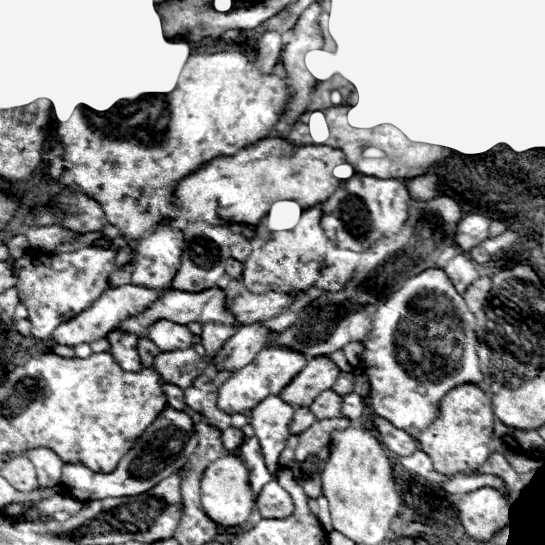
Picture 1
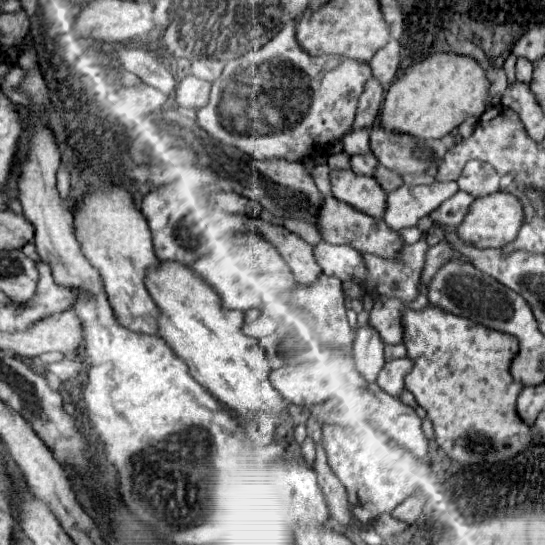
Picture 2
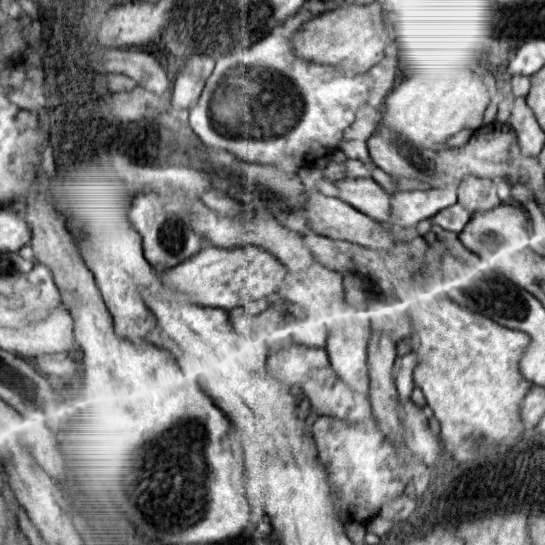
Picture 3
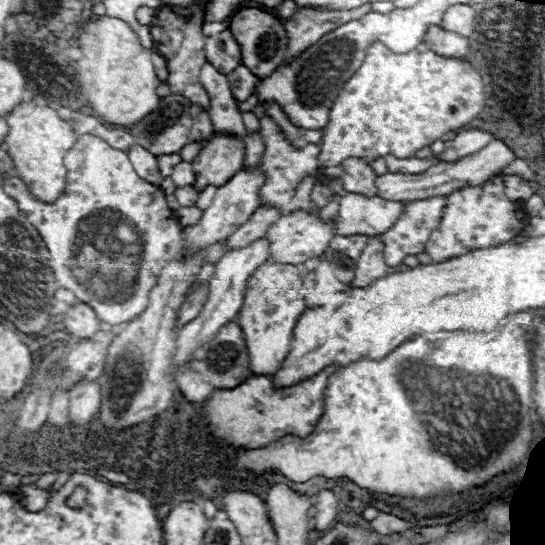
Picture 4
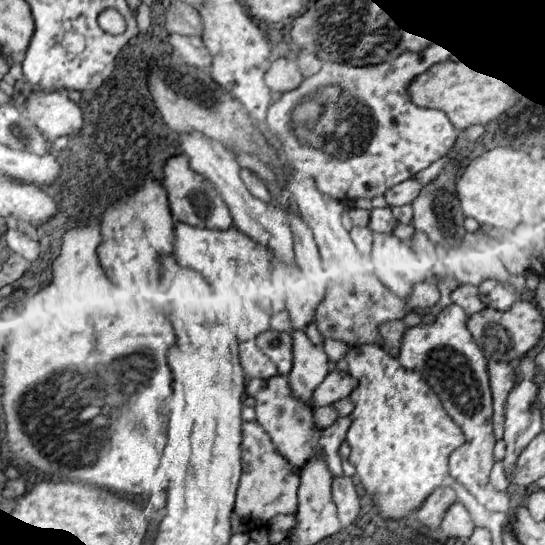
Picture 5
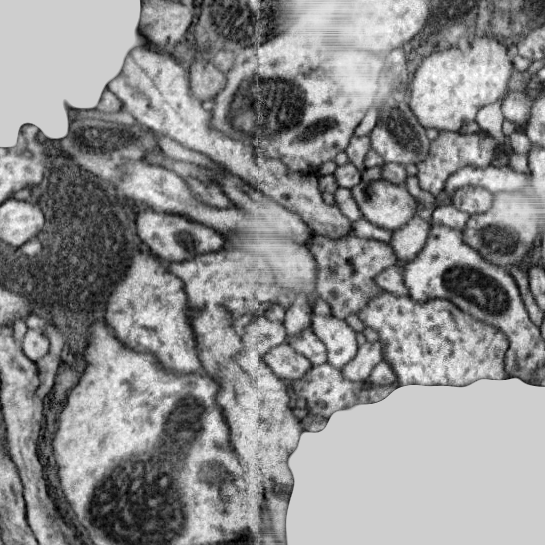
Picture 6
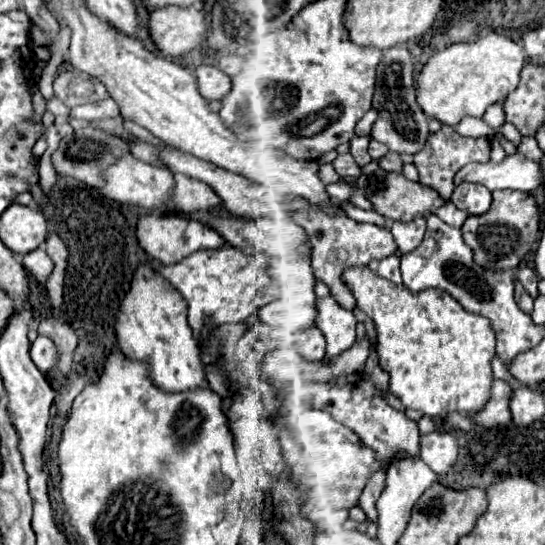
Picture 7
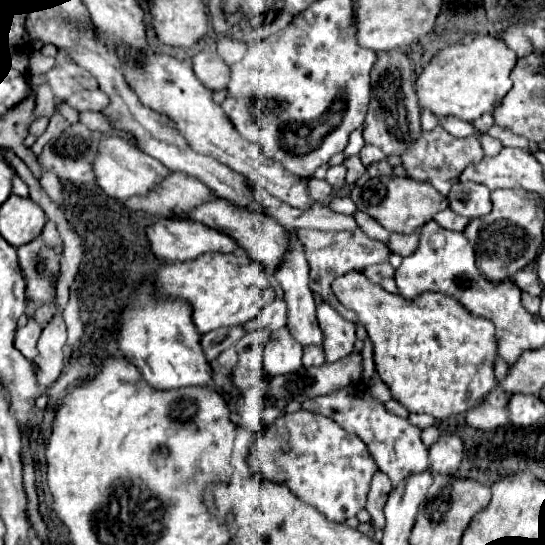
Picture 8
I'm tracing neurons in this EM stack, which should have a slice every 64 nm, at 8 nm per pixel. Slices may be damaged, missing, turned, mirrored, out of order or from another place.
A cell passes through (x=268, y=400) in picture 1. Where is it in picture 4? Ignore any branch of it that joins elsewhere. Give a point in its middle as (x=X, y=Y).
(x=227, y=118)

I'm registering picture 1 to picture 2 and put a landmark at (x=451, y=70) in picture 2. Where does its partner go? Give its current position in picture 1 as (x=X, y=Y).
(x=380, y=519)

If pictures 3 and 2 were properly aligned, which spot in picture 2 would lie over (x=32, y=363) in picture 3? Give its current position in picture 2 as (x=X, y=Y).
(x=29, y=362)

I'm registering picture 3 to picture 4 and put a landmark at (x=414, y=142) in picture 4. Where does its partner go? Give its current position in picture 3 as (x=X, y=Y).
(x=427, y=387)

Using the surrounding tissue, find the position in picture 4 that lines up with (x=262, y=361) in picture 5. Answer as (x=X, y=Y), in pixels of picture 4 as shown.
(x=363, y=261)

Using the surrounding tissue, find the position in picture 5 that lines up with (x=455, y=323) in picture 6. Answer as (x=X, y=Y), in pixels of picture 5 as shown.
(x=421, y=396)

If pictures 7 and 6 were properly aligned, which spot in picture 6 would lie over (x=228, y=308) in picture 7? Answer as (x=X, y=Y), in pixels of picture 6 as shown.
(x=234, y=306)

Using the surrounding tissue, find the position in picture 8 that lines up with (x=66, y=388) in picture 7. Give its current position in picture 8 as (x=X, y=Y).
(x=57, y=377)

